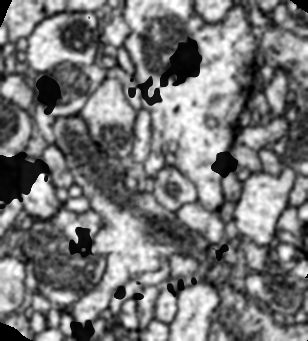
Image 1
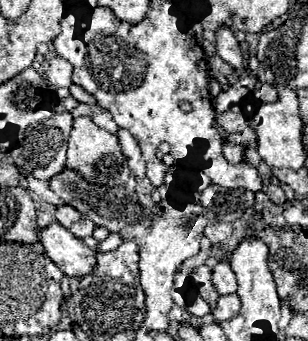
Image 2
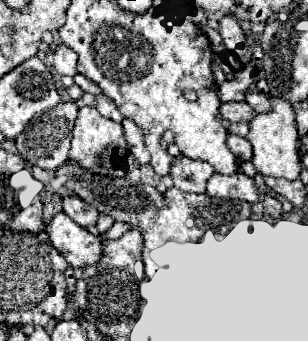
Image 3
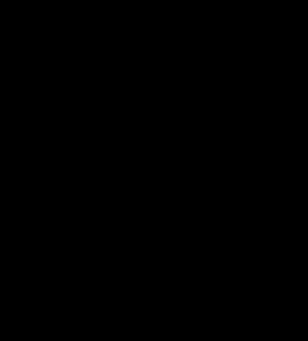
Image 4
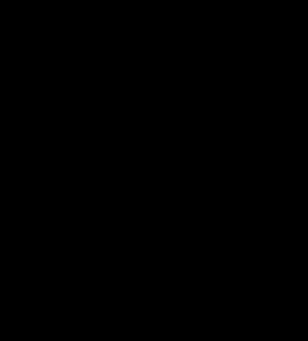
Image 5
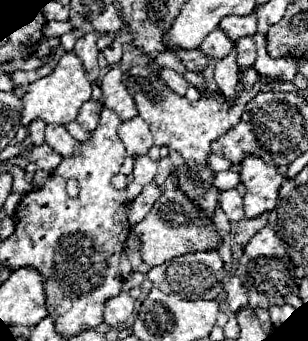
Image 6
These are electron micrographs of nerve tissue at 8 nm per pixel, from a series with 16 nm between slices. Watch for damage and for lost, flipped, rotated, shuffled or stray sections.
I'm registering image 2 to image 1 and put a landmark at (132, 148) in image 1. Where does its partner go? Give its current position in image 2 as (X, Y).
(129, 168)

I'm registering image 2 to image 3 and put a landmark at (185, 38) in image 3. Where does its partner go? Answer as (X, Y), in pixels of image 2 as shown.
(180, 49)

